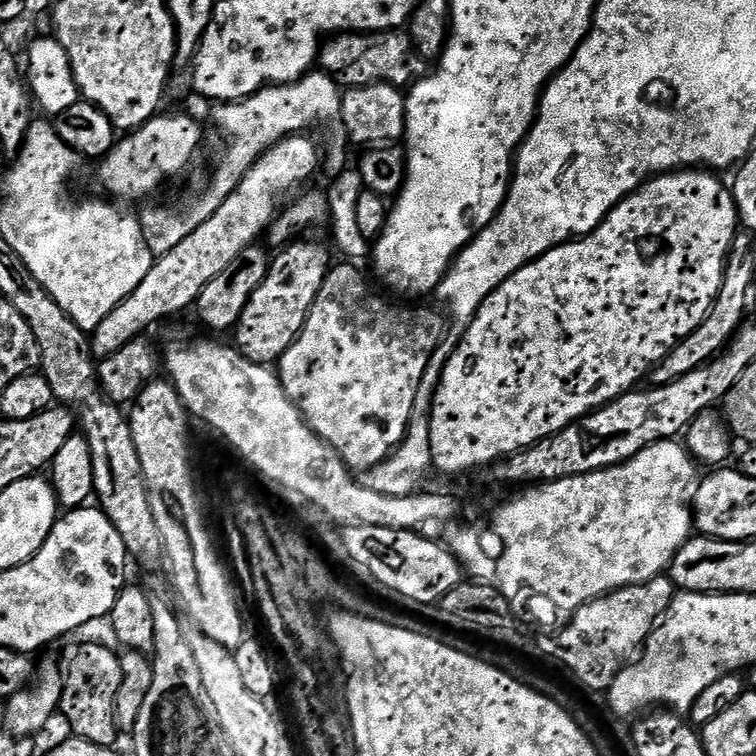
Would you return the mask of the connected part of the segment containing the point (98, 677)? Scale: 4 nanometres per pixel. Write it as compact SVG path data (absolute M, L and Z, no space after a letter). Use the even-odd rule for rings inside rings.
M80 644L62 668L64 685L60 699L59 715L72 727L73 737L94 742L98 746L113 747L118 729L114 710L118 686L122 682L120 656L112 653L104 644Z

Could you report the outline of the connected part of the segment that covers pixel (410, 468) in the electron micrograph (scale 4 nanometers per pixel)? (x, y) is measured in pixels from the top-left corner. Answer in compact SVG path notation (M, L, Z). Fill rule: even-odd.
M447 339L440 340L434 354L427 360L426 372L415 394L413 409L410 410L410 422L407 424L407 434L403 442L378 466L367 468L359 473L358 481L364 489L377 491L378 494L386 494L390 497L412 496L421 489L419 487L425 482L428 472L431 473L434 466L432 463L433 448L430 442L433 400L441 382L442 370L445 369L446 362L453 356L456 349L455 343L448 343Z

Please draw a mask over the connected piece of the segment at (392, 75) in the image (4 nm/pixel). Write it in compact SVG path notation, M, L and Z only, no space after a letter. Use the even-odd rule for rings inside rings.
M399 31L333 35L323 41L318 64L344 90L371 84L392 84L404 90L426 72L426 61L416 53L412 39Z

